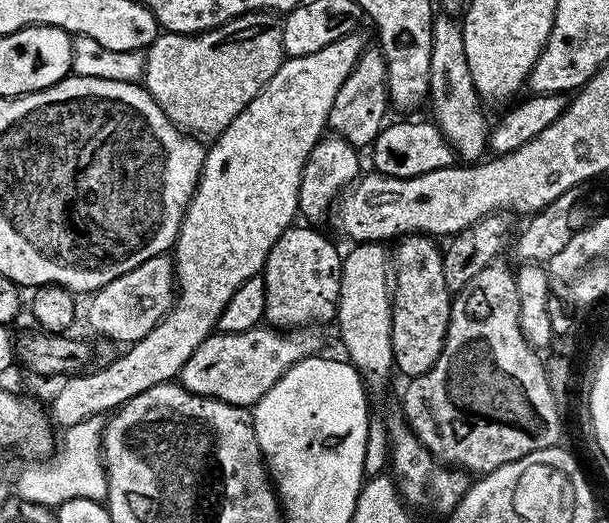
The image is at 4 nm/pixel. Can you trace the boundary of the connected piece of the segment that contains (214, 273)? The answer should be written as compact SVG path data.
M343 33L338 39L332 39L323 49L315 53L307 53L303 57L294 55L285 58L275 69L275 77L263 85L259 94L250 101L223 129L223 133L208 144L205 152L205 163L201 166L201 176L197 178L197 189L191 201L185 206L185 216L177 234L177 242L171 248L173 273L175 276L175 298L169 312L138 343L128 348L126 355L110 361L106 367L98 371L88 370L66 378L65 383L53 395L53 411L51 419L61 429L66 429L84 419L95 419L108 416L122 407L131 397L151 389L155 385L172 383L178 378L187 365L187 357L203 345L207 336L214 334L219 313L223 313L227 301L231 301L231 293L247 277L262 274L267 257L279 241L286 229L294 226L298 218L297 198L299 197L299 181L303 173L303 165L315 149L315 145L326 134L331 105L335 102L335 93L347 81L347 73L355 67L355 61L364 53L367 40L361 35Z

